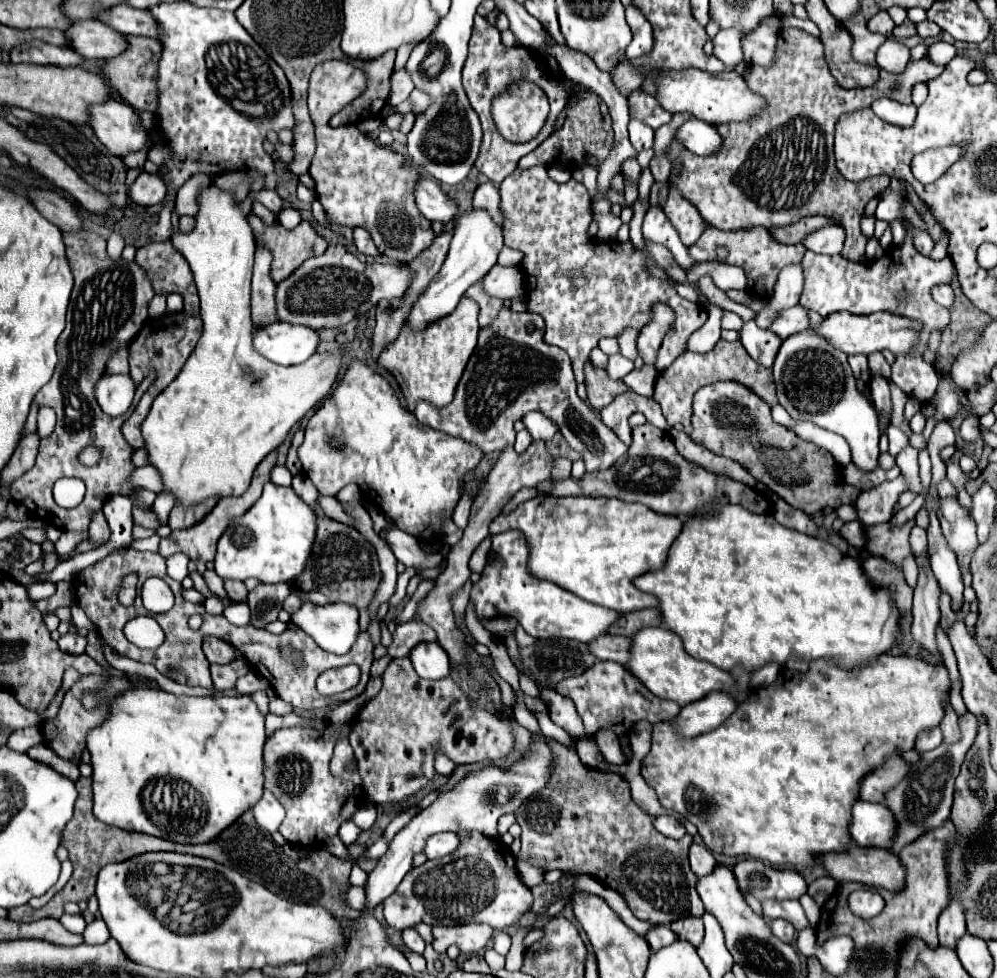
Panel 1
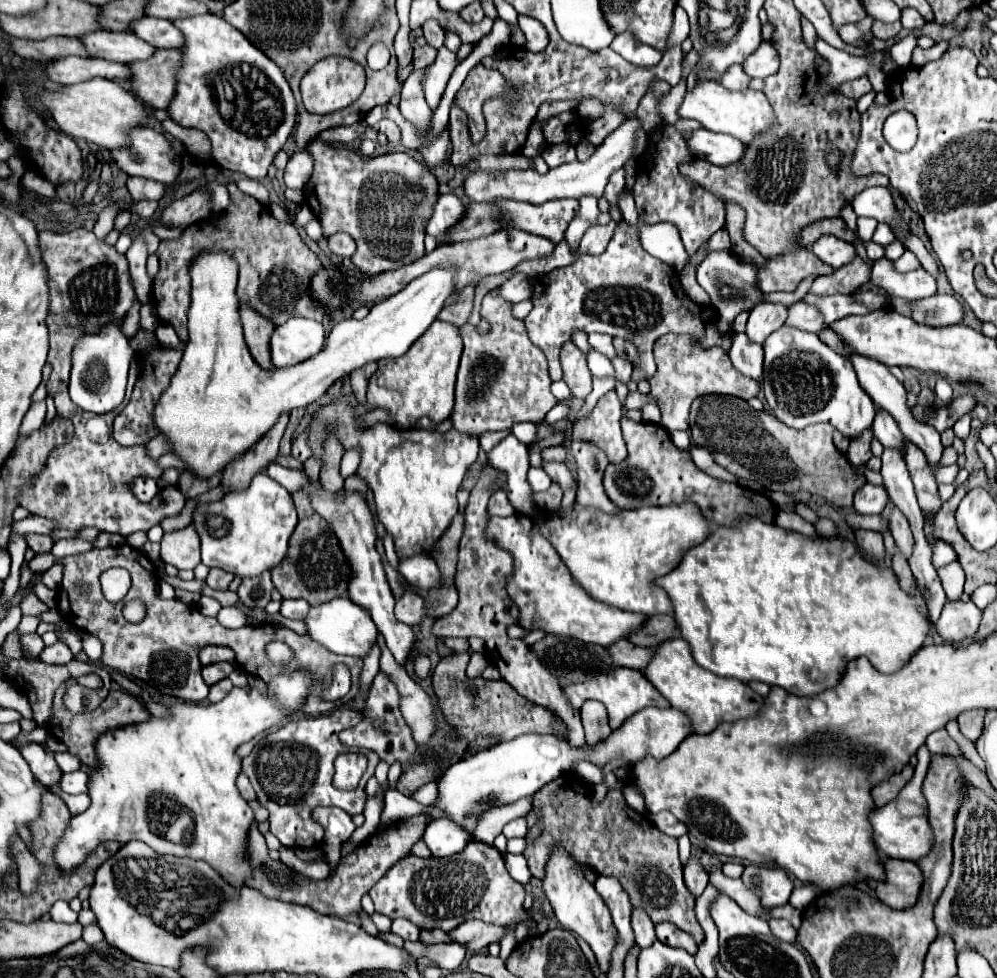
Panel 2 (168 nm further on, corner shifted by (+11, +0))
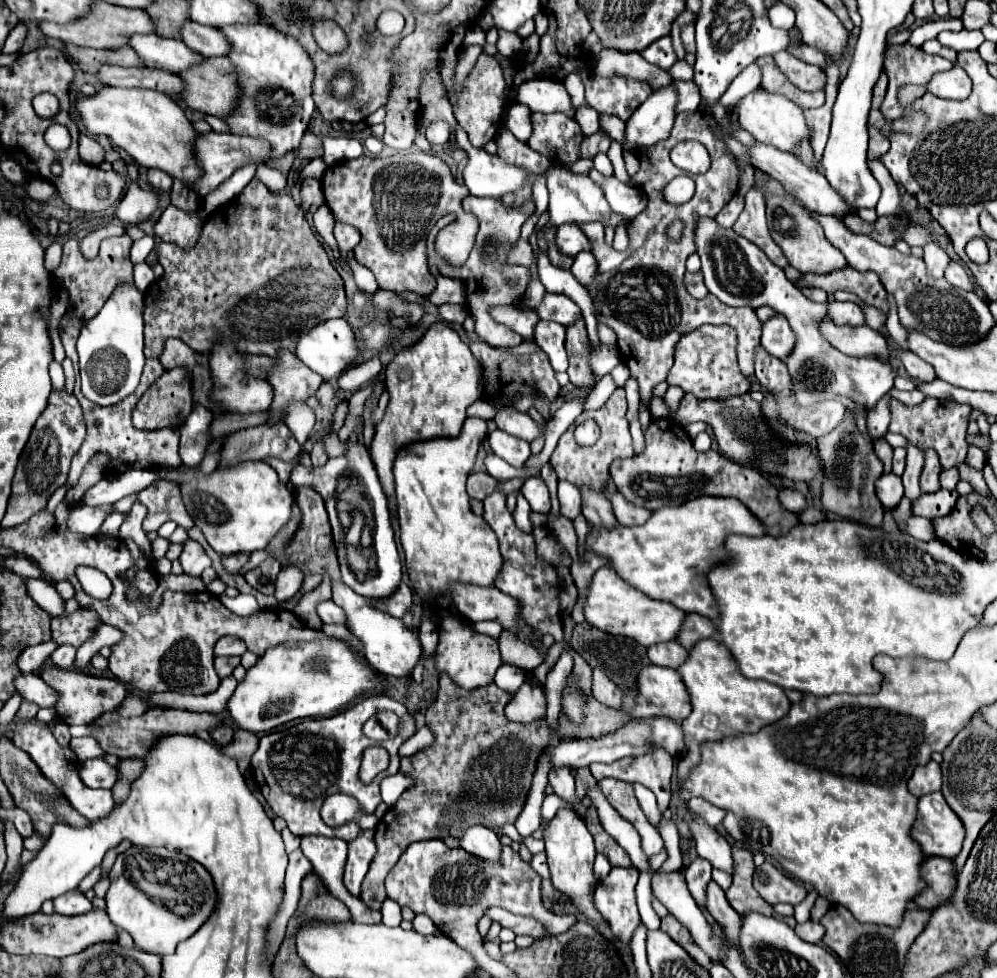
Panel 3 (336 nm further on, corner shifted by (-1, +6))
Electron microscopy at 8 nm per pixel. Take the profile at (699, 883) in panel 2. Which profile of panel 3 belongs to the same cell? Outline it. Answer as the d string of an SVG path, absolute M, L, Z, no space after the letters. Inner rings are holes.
M710 881L706 893L708 893L708 913L716 919L718 925L722 925L726 941L732 947L738 947L738 931L742 929L740 915L730 907L730 903L726 903L724 891L714 881Z

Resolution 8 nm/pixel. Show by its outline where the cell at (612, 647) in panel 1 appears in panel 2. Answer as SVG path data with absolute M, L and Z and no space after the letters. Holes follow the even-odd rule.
M620 639L614 645L608 645L606 651L610 653L614 665L630 667L630 669L644 669L650 661L650 647L638 647L628 639Z

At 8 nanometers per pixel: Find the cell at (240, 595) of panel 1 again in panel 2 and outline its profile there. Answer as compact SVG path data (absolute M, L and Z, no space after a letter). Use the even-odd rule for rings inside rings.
M210 569L210 575L206 577L206 583L208 583L208 587L212 587L212 589L226 591L232 579L234 579L234 577L232 577L230 573L222 571L222 569Z

